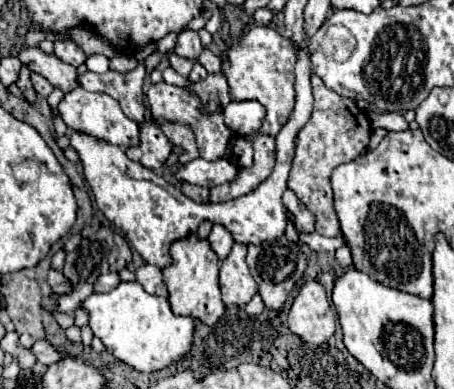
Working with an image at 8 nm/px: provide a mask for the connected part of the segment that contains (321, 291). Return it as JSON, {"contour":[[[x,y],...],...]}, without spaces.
{"contour":[[[307,280],[287,316],[289,330],[307,344],[327,344],[335,334],[335,314],[327,302],[325,288]]]}

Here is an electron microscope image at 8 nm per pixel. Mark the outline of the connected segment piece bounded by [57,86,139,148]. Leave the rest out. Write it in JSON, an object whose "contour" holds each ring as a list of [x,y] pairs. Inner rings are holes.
{"contour":[[[81,86],[73,88],[71,92],[67,92],[63,96],[63,100],[59,102],[59,114],[63,118],[63,122],[71,128],[71,130],[79,130],[79,132],[85,132],[85,134],[91,134],[95,138],[101,138],[101,140],[107,140],[111,144],[117,144],[117,146],[123,146],[123,148],[129,148],[133,144],[137,144],[137,132],[139,132],[139,126],[133,124],[133,120],[129,120],[119,104],[109,96],[109,94],[103,94],[103,92],[87,92],[83,90]]]}

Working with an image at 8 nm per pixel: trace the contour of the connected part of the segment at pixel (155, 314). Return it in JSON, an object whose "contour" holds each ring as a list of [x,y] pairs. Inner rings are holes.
{"contour":[[[121,282],[113,292],[91,294],[81,306],[89,314],[89,328],[105,348],[139,372],[155,372],[183,358],[191,350],[193,318],[171,312],[169,300],[147,294],[139,282]]]}

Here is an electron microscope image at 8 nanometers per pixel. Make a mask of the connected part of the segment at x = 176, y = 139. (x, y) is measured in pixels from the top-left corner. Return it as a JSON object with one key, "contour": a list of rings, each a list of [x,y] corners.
{"contour":[[[163,122],[161,124],[161,128],[163,128],[163,132],[169,136],[169,140],[173,142],[173,144],[177,144],[177,146],[183,146],[185,150],[187,150],[187,154],[181,154],[181,158],[179,158],[179,162],[181,164],[185,164],[185,162],[189,162],[189,160],[193,160],[193,158],[197,158],[199,154],[197,154],[197,146],[195,146],[195,136],[193,136],[193,130],[187,126],[187,124],[177,124],[177,122]]]}

